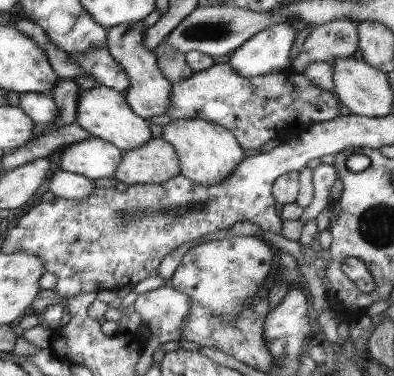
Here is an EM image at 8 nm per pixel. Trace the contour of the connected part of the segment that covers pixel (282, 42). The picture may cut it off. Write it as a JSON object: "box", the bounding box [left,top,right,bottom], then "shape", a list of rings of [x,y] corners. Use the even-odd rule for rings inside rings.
{"box":[227,21,296,77],"shape":[[[288,21],[252,35],[230,53],[227,61],[239,77],[259,77],[290,66],[289,49],[296,37]]]}

